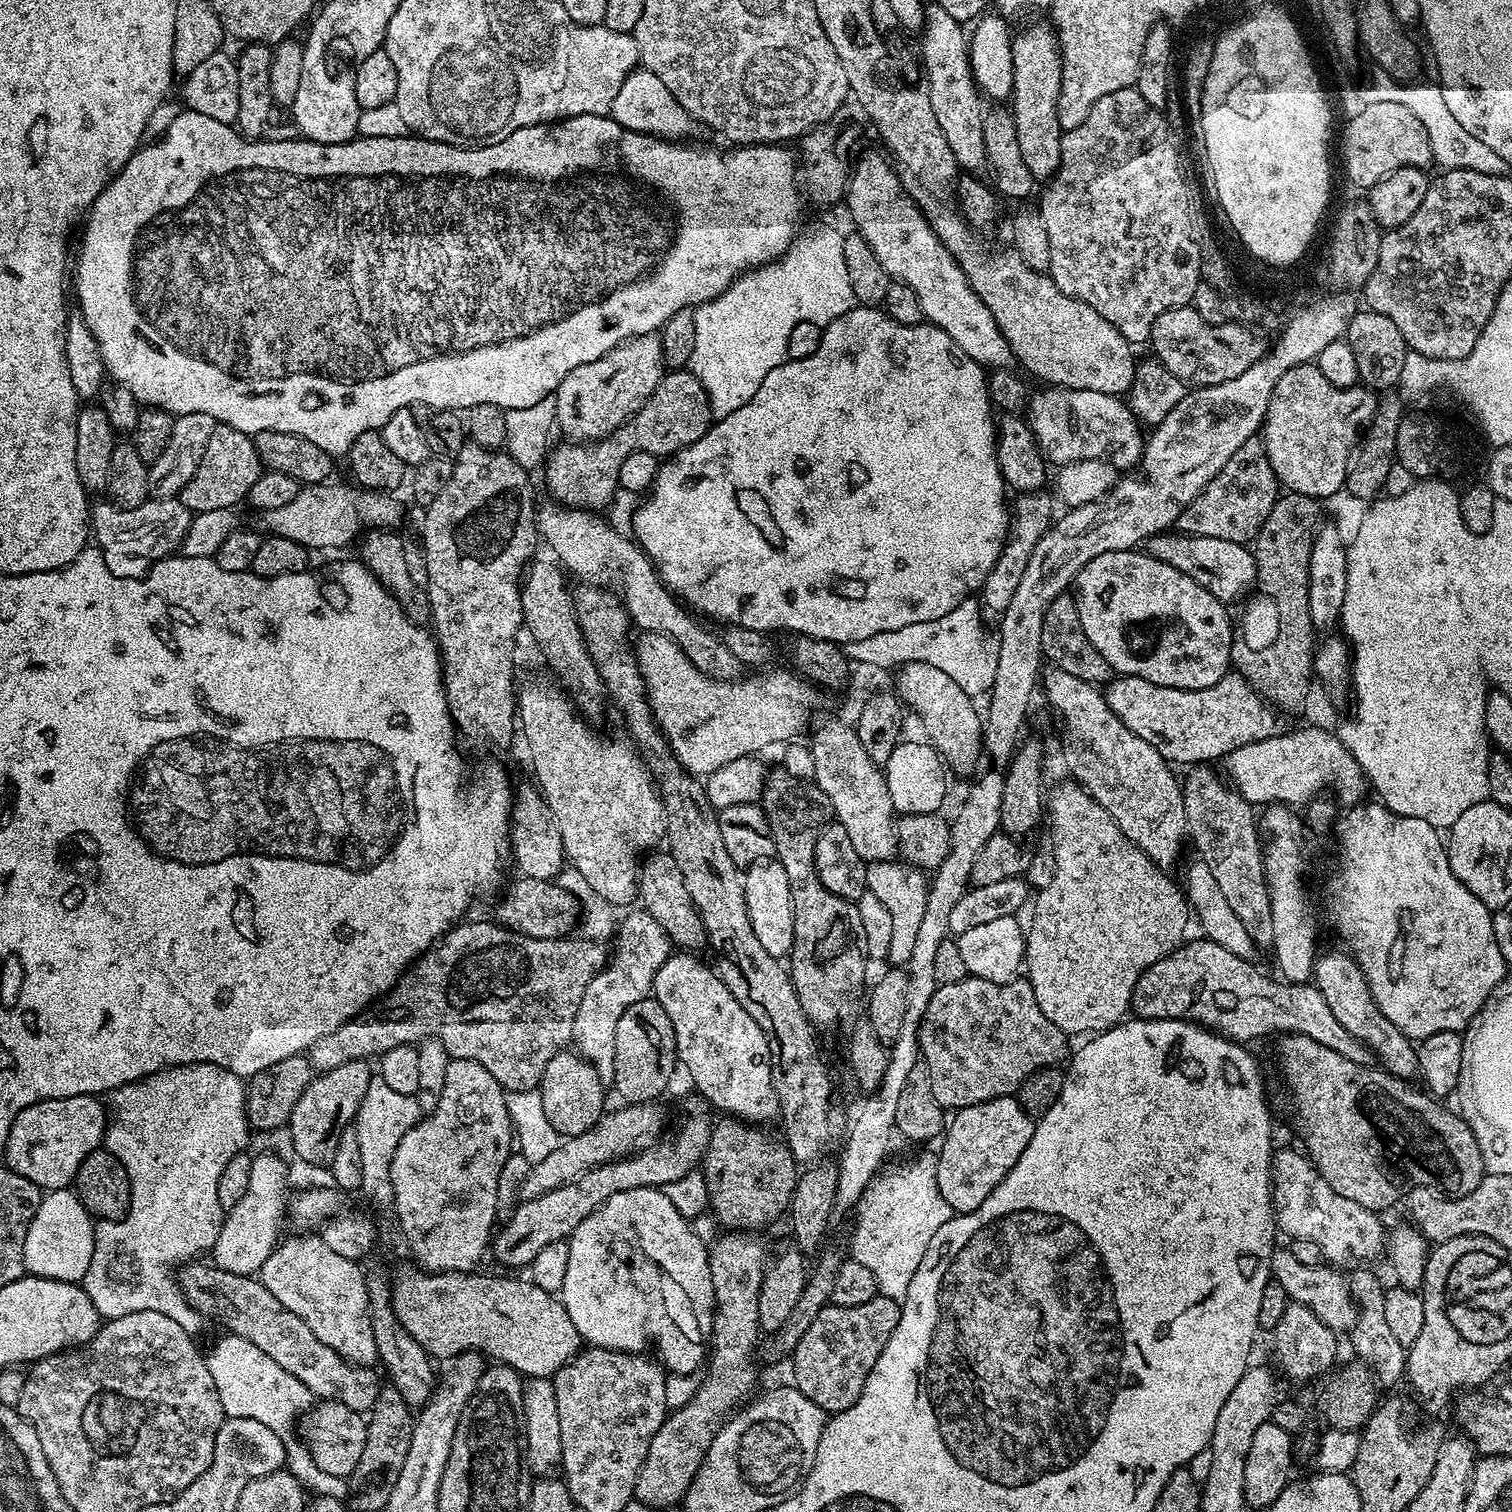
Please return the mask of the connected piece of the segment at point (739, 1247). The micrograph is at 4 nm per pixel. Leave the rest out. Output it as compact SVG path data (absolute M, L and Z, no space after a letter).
M728 1230L725 1233L725 1236L724 1233L717 1235L708 1250L710 1278L716 1291L716 1308L712 1311L714 1347L706 1364L708 1377L703 1377L700 1389L690 1402L675 1409L658 1434L654 1434L646 1462L642 1462L642 1470L638 1470L635 1499L657 1510L672 1508L675 1504L677 1507L683 1501L690 1482L694 1482L694 1474L698 1474L704 1456L710 1450L710 1442L716 1437L722 1418L743 1405L753 1395L752 1387L756 1384L756 1355L762 1339L758 1302L770 1255L756 1237L759 1235L751 1231Z

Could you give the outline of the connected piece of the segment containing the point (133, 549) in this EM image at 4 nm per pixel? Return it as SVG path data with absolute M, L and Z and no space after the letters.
M150 498L142 506L133 508L117 508L111 502L93 503L90 508L90 532L100 551L109 557L137 556L140 560L155 562L173 555L174 549L184 539L193 515L178 498Z

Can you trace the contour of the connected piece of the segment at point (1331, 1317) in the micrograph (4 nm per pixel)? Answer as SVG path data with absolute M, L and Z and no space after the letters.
M1280 1246L1272 1255L1272 1275L1286 1289L1289 1301L1314 1310L1314 1314L1318 1314L1318 1318L1326 1322L1332 1332L1351 1333L1358 1315L1356 1300L1348 1288L1347 1279L1335 1267L1324 1264L1305 1266L1303 1262L1298 1262L1298 1258L1294 1258L1291 1247Z

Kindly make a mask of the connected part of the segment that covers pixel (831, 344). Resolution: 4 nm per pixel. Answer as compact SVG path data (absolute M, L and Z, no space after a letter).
M857 306L842 314L838 318L831 320L829 324L823 325L824 333L822 342L818 342L818 350L810 354L810 358L801 360L785 360L784 363L774 366L766 378L762 378L762 386L758 386L758 394L746 402L746 406L734 410L734 414L726 414L726 418L716 420L698 442L686 446L681 452L673 452L661 463L656 480L647 493L648 501L641 503L637 507L636 515L632 518L632 531L634 540L644 551L645 555L655 564L656 570L668 591L673 596L679 598L685 605L697 608L704 616L709 616L712 620L721 620L721 625L737 624L746 626L750 630L758 630L765 634L772 632L784 632L783 634L795 634L798 636L809 636L810 638L822 638L826 642L834 642L839 646L846 643L858 642L864 638L873 637L886 630L899 630L902 626L913 625L916 622L929 622L942 618L944 614L958 607L968 596L979 593L984 587L984 579L990 574L990 570L998 562L1000 552L1004 548L1004 539L1008 536L1010 527L1010 504L1004 501L1006 485L1004 476L998 466L996 457L996 429L997 421L992 420L994 405L988 396L988 376L985 369L946 330L942 330L936 324L921 322L918 324L899 324L894 322L879 307Z

